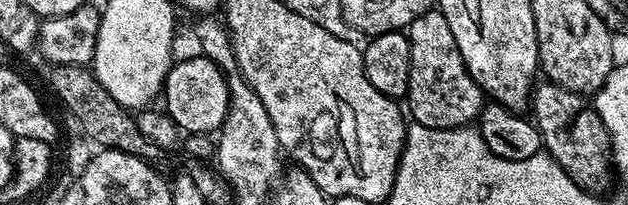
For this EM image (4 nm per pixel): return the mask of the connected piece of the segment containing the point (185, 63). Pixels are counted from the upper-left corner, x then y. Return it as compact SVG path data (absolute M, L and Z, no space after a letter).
M199 57L190 60L180 60L171 66L169 73L166 74L166 85L164 88L164 110L167 115L172 117L172 121L183 132L186 133L214 133L217 132L225 121L228 113L229 95L226 78L221 69L212 60Z

